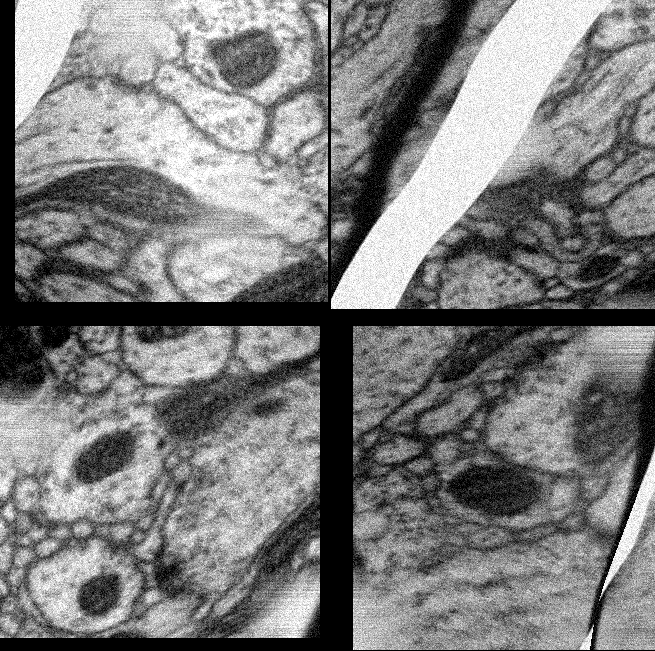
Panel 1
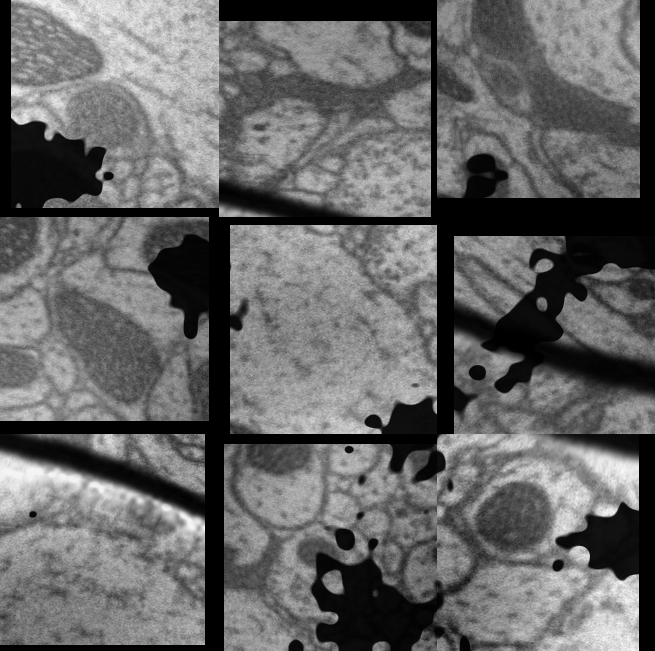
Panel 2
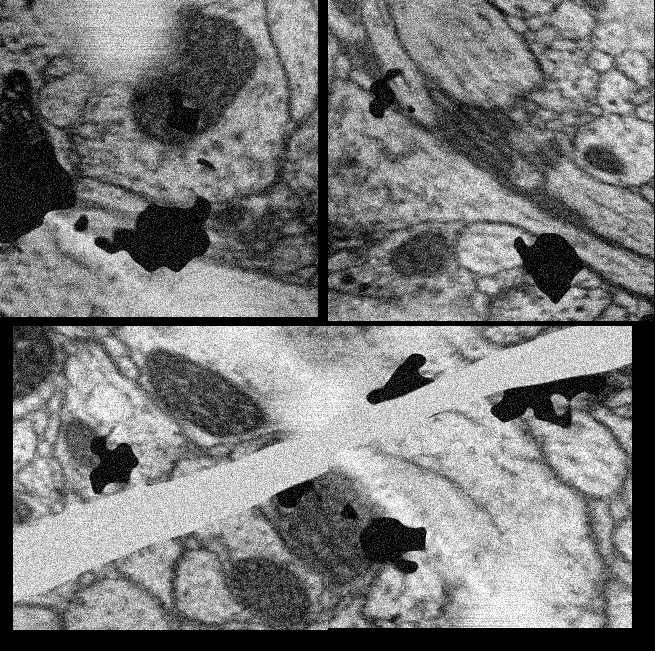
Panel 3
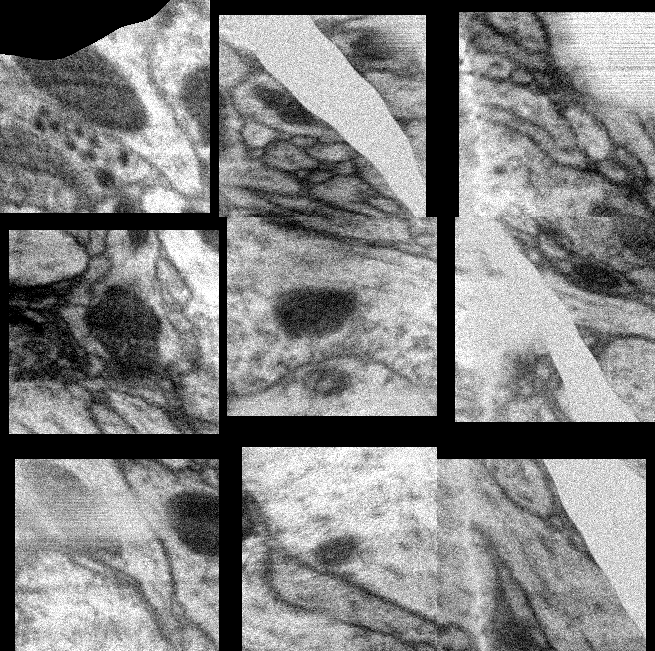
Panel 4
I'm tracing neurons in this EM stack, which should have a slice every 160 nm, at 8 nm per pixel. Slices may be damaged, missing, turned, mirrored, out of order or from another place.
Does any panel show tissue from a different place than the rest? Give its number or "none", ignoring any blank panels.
4

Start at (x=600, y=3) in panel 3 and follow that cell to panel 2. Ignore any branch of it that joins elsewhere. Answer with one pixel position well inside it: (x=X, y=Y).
(x=374, y=489)

